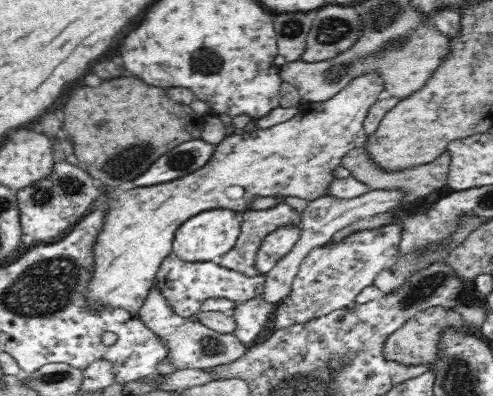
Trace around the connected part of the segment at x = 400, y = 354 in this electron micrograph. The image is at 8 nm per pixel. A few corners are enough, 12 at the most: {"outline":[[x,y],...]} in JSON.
{"outline":[[444,306],[415,314],[384,342],[398,365],[433,364],[441,335],[470,328]]}

